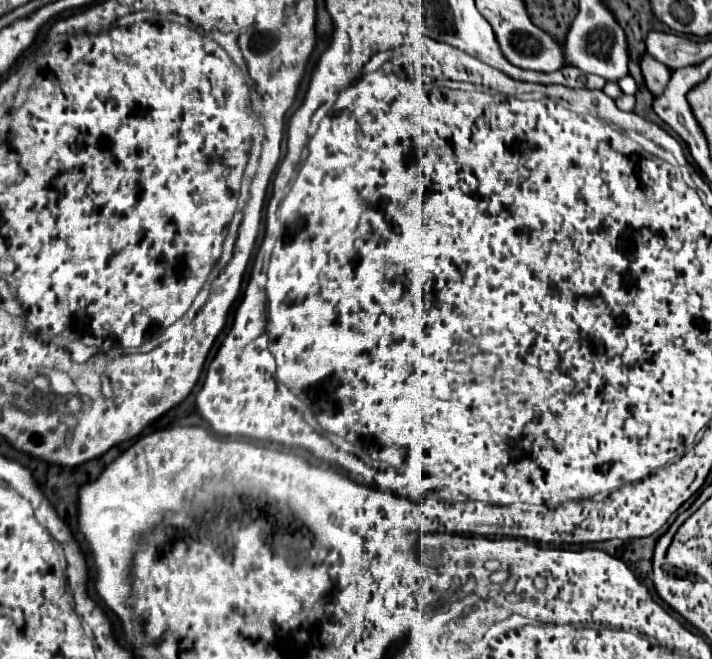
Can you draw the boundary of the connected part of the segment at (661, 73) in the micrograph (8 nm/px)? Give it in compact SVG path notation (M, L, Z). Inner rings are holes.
M645 52L641 58L641 74L643 74L643 80L645 80L645 84L653 96L661 94L665 90L669 78L671 78L669 68L655 60L649 52Z

